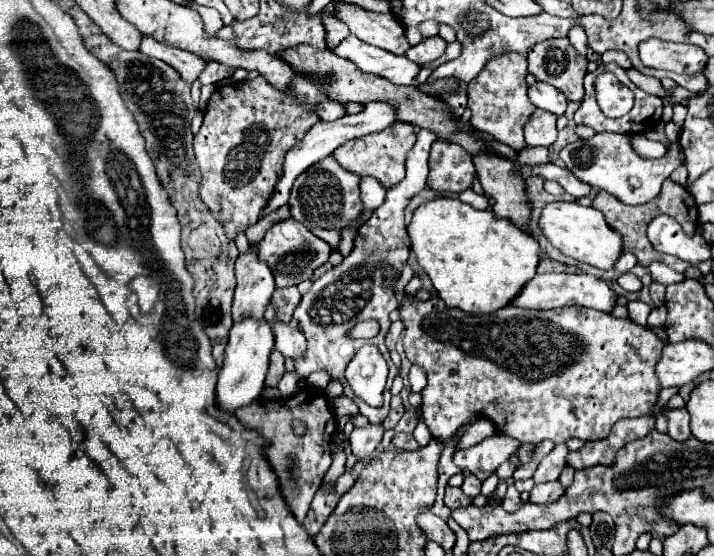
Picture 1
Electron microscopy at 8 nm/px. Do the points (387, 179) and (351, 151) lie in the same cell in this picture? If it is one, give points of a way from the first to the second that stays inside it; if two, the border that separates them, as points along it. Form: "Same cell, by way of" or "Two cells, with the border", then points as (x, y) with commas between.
Same cell, by way of (365, 168)

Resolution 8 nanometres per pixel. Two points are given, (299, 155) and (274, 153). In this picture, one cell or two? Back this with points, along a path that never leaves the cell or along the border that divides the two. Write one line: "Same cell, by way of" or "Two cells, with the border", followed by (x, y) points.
Two cells, with the border (265, 207), (272, 195), (277, 179), (282, 173), (282, 164), (284, 163), (286, 152), (296, 146), (308, 133), (308, 130), (319, 121)

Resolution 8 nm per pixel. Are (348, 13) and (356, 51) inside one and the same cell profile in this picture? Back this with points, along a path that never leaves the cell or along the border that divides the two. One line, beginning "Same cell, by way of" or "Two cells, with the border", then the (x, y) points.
Two cells, with the border (351, 33), (366, 44), (371, 44), (376, 46), (376, 48), (381, 48), (398, 56), (406, 55)

